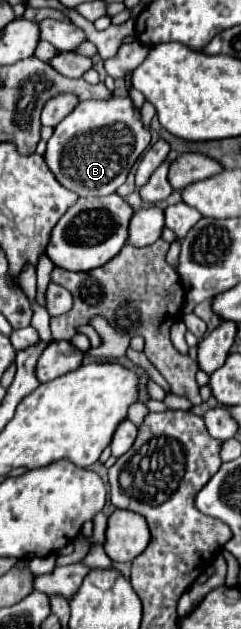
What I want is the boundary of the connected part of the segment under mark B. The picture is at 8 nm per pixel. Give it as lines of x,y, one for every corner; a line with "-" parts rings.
111,97
107,101
81,101
55,129
47,141
45,163
55,175
55,179
79,197
105,197
121,187
141,153
149,147
151,135
141,123
141,113
129,97

